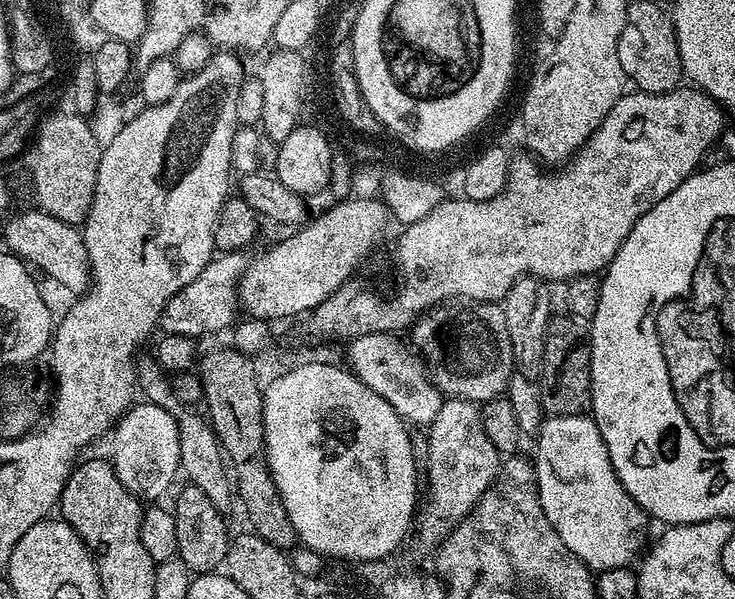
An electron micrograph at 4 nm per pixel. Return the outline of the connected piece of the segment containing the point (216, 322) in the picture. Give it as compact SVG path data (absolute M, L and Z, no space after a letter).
M226 252L217 255L204 267L202 274L194 278L194 282L187 284L166 306L160 315L159 327L167 334L201 338L211 332L220 332L238 313L238 297L236 286L240 282L240 275L246 267L244 252Z

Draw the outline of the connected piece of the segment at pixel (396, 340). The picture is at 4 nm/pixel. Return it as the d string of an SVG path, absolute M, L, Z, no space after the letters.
M390 332L362 334L347 345L346 364L360 381L374 390L374 394L386 398L409 425L427 426L438 414L442 393L432 383L423 359L411 347L400 348L400 339L399 335Z

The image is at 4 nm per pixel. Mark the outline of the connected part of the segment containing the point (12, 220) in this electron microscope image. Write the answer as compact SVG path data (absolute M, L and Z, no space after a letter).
M39 210L33 212L20 212L17 216L9 215L7 217L8 225L4 228L4 244L3 247L11 252L13 256L20 257L21 260L27 262L33 269L41 268L41 270L56 283L66 288L70 292L85 293L91 285L90 258L88 251L84 245L84 238L81 229L74 224L67 224L53 216L47 216L46 213Z

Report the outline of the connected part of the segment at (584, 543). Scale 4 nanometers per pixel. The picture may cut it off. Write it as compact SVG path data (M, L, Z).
M588 414L548 416L541 423L535 440L536 493L542 502L542 510L546 514L546 518L550 518L550 526L554 526L554 530L558 530L558 538L562 538L562 542L566 542L570 551L583 564L587 564L597 573L611 568L629 567L633 563L631 560L635 561L645 547L644 535L648 532L650 517L648 513L641 510L638 502L634 502L634 498L630 498L630 494L622 486L622 482L610 462L606 442L602 442L602 434L598 430L595 420Z

